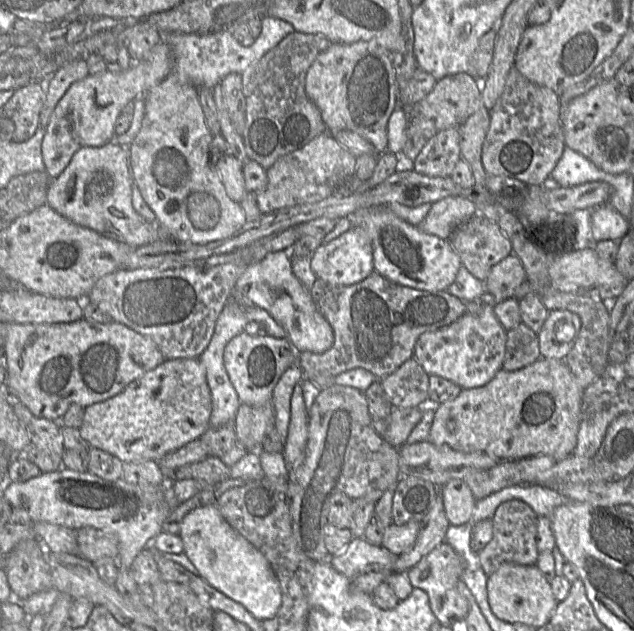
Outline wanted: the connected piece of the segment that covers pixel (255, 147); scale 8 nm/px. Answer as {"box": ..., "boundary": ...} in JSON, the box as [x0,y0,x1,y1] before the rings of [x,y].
{"box":[241,31,330,170],"boundary":[[[294,31],[241,74],[246,99],[246,121],[241,138],[248,160],[256,161],[267,170],[280,157],[302,148],[327,131],[320,110],[306,94],[305,81],[310,66],[330,43],[323,35]]]}

